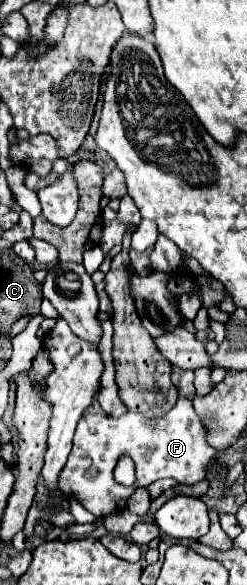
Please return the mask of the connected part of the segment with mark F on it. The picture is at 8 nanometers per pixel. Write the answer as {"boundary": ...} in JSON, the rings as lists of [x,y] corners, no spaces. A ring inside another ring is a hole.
{"boundary":[[[179,396],[177,404],[159,418],[145,418],[139,412],[127,412],[119,418],[107,414],[83,414],[75,438],[69,462],[61,472],[59,498],[51,498],[47,508],[59,508],[65,500],[75,498],[97,518],[105,518],[125,508],[127,500],[137,488],[147,488],[155,480],[175,478],[179,484],[197,484],[205,480],[209,460],[215,458],[213,448],[205,440],[205,428],[201,418],[193,410],[193,402]],[[129,456],[135,462],[135,484],[121,486],[113,478],[117,462]]]}

